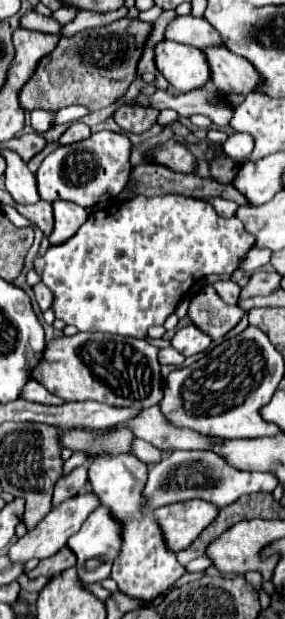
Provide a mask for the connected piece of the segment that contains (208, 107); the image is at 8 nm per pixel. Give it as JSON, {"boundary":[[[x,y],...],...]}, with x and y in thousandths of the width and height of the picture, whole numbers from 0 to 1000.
{"boundary":[[[670,145],[656,152],[600,152],[600,149],[544,149],[530,155],[488,152],[481,158],[467,158],[453,168],[467,171],[537,171],[551,178],[572,174],[600,174],[614,178],[628,187],[677,187],[677,184],[712,184],[726,191],[740,191],[740,197],[754,204],[796,204],[818,178],[782,165],[768,149],[726,149],[726,145]]]}

